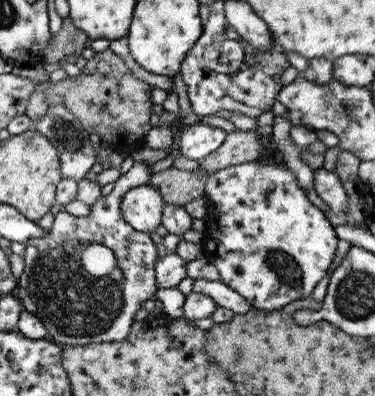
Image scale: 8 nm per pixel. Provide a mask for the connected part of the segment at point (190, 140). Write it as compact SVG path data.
M204 123L187 125L180 131L180 152L192 160L200 161L214 152L228 133L219 127Z

